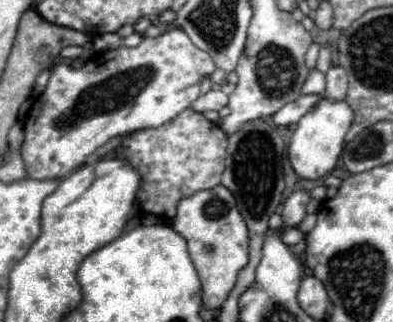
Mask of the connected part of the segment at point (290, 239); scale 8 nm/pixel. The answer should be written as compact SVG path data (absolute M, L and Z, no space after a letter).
M291 228L291 230L287 230L287 232L281 234L281 240L283 240L287 246L295 246L295 244L299 244L299 242L305 240L305 234L303 234L299 228Z

